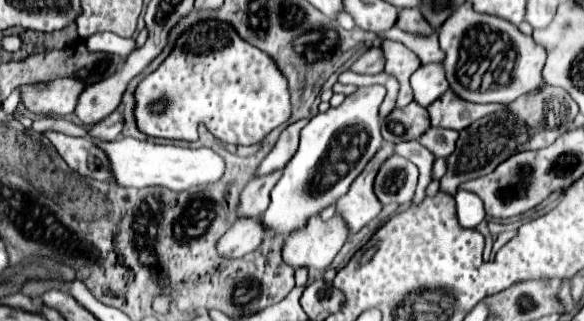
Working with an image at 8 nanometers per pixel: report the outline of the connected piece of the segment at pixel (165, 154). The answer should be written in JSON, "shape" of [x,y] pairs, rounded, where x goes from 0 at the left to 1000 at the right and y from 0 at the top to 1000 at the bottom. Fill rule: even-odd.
{"shape":[[[204,427],[197,439],[170,439],[159,445],[176,464],[183,495],[190,502],[193,570],[204,583],[259,583],[259,576],[286,576],[289,589],[313,595],[334,576],[365,570],[382,545],[385,508],[361,464],[320,464],[303,452],[265,452],[255,439],[235,439],[228,427]]]}

